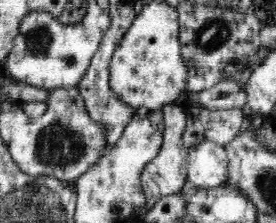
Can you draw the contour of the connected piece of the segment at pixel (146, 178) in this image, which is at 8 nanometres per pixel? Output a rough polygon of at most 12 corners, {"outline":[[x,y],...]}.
{"outline":[[165,105],[158,155],[141,175],[149,203],[189,183],[183,107]]}

